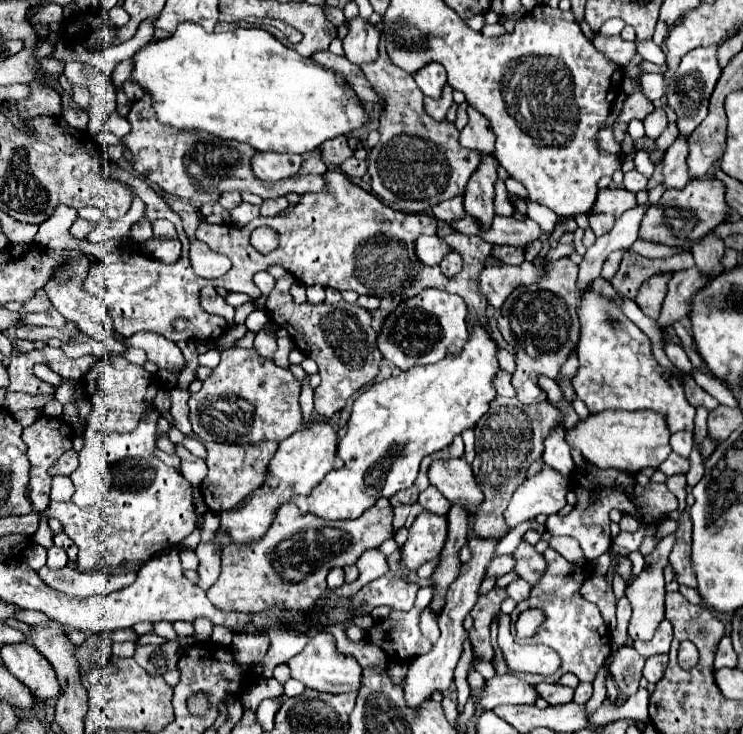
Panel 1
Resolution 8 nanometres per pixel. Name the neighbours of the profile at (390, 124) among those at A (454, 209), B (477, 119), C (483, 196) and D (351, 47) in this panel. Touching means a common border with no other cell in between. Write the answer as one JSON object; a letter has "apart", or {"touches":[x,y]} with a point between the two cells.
{"A":{"touches":[446,200]},"B":{"touches":[467,146]},"C":{"touches":[472,174]},"D":{"touches":[378,53]}}

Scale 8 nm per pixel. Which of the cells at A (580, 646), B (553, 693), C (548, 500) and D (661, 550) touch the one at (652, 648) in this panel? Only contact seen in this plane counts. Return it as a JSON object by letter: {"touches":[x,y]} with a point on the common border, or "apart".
{"A":"apart","B":"apart","C":"apart","D":{"touches":[653,634]}}

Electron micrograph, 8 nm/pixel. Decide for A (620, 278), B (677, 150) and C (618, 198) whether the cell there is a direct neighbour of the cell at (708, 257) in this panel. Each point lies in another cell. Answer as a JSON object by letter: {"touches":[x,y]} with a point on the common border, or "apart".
{"A":{"touches":[693,257]},"B":"apart","C":"apart"}

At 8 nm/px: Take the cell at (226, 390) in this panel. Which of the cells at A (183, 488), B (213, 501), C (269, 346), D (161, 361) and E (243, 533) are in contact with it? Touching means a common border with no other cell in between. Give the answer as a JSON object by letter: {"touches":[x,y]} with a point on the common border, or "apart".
{"A":"apart","B":{"touches":[241,443]},"C":{"touches":[260,354]},"D":"apart","E":{"touches":[290,435]}}

